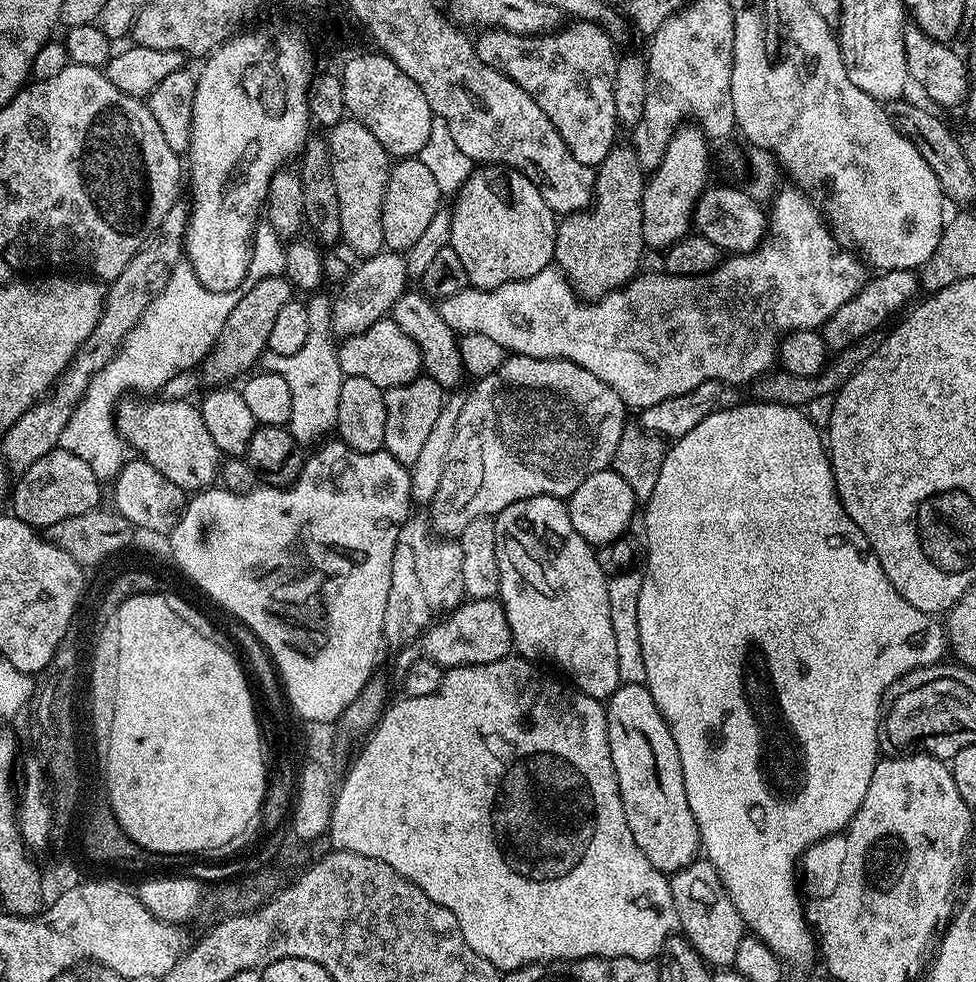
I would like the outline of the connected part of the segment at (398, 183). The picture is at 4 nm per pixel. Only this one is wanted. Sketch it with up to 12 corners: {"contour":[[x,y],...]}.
{"contour":[[417,158],[391,165],[382,198],[385,249],[407,253],[442,207]]}

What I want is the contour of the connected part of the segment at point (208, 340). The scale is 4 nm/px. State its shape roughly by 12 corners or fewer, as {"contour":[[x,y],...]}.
{"contour":[[191,264],[90,378],[59,447],[100,481],[126,460],[116,405],[195,369],[236,292]]}

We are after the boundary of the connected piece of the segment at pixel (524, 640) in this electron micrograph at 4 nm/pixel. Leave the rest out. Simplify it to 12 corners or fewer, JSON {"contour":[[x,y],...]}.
{"contour":[[558,496],[496,521],[498,599],[524,658],[607,701],[609,577]]}

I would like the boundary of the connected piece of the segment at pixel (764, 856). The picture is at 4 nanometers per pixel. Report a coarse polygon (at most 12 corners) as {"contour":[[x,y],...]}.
{"contour":[[807,411],[709,412],[642,508],[644,683],[781,961],[797,868],[941,663]]}

